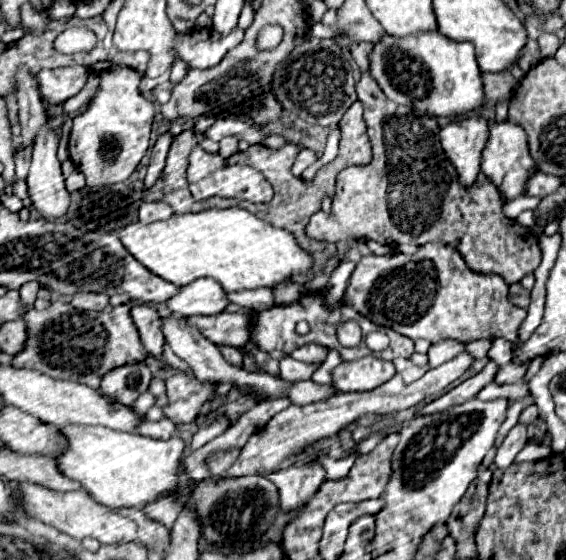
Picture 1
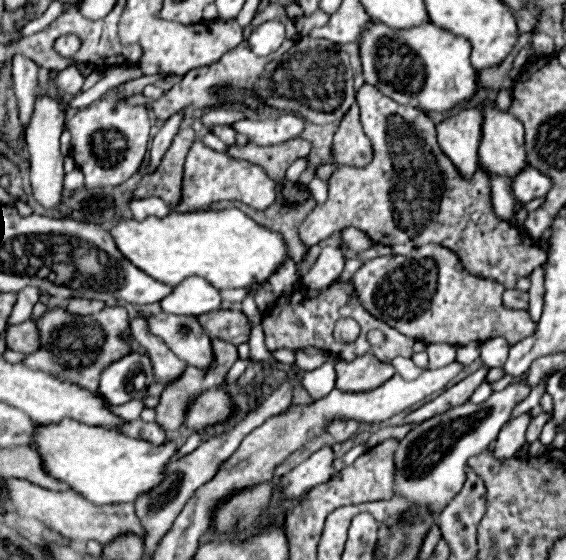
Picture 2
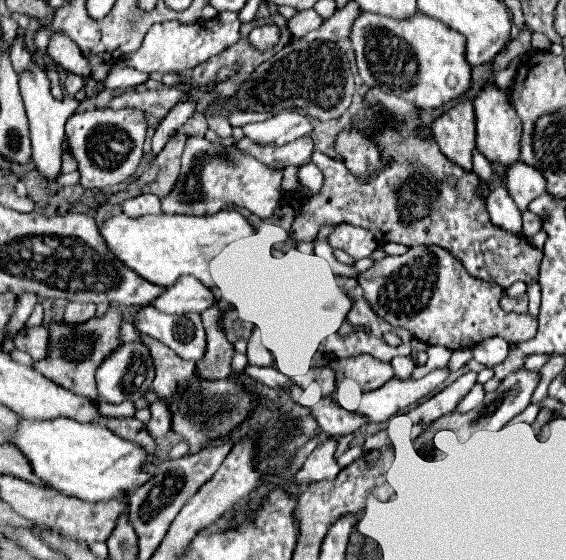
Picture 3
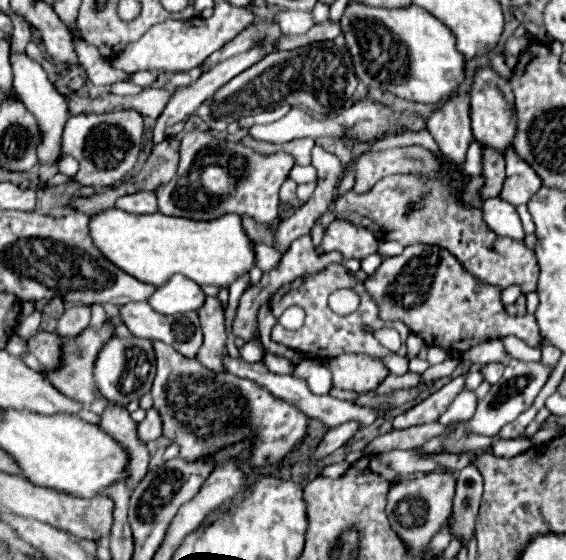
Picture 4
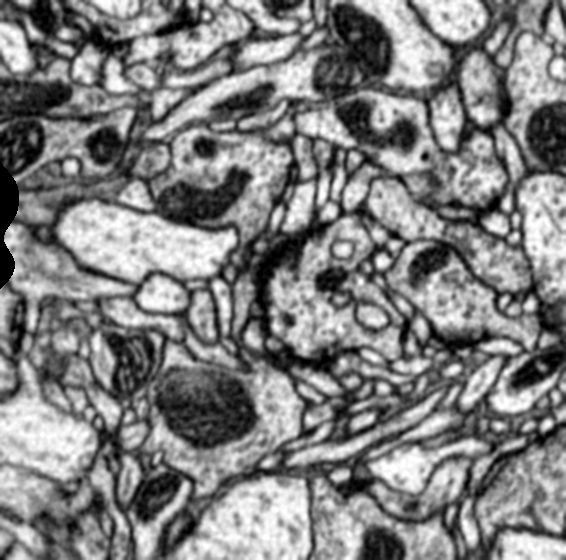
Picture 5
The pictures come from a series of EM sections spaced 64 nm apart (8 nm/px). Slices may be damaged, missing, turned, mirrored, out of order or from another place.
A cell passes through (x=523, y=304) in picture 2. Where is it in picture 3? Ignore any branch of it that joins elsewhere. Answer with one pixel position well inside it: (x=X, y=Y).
(x=512, y=305)

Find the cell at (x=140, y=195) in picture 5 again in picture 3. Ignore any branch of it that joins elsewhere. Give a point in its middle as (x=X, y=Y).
(x=146, y=204)

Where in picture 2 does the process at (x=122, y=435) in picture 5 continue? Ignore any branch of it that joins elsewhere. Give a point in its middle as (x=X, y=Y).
(x=172, y=412)

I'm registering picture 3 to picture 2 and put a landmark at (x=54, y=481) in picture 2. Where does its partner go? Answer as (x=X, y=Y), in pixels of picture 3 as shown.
(x=54, y=481)

